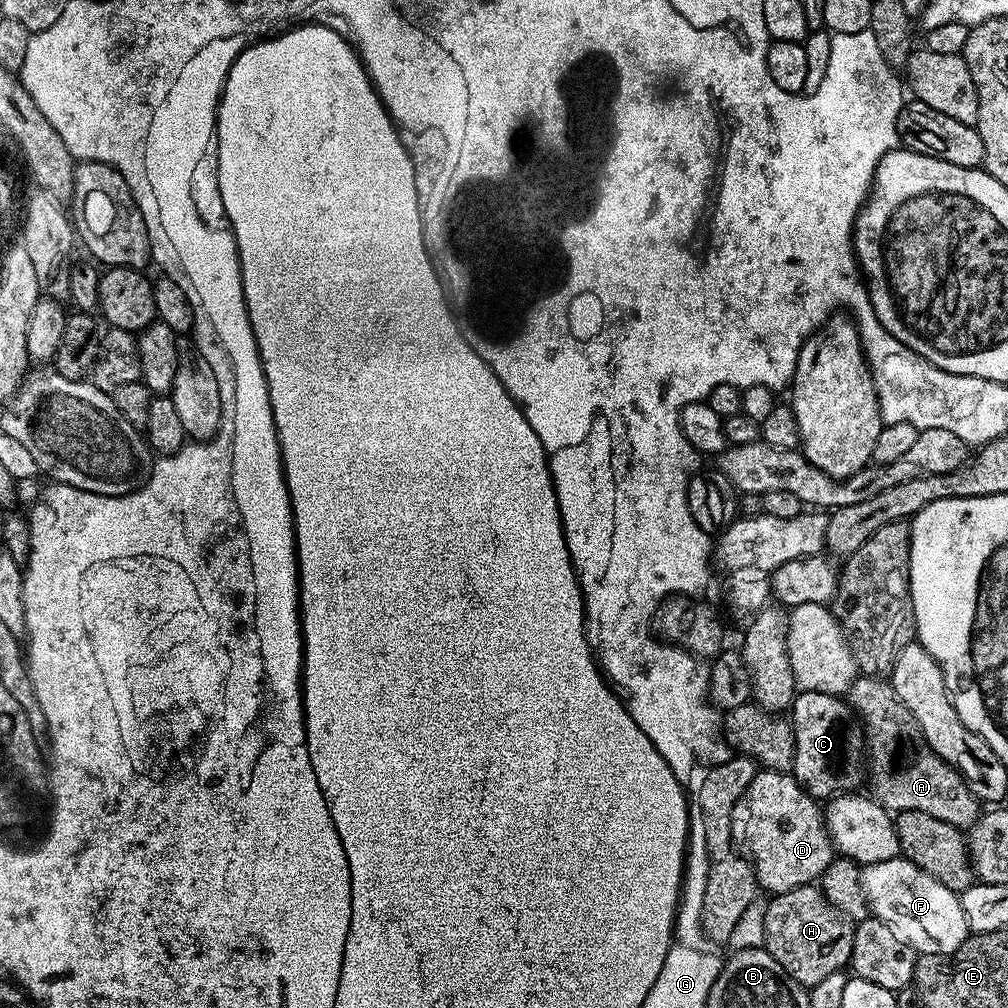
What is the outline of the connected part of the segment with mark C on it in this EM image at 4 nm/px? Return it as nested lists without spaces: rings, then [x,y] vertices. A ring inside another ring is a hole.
[[[797,691],[792,700],[790,719],[794,730],[794,762],[791,775],[796,777],[800,787],[813,798],[831,798],[846,792],[855,792],[860,784],[860,755],[866,752],[866,737],[860,717],[848,706],[847,699],[822,694],[821,692]]]

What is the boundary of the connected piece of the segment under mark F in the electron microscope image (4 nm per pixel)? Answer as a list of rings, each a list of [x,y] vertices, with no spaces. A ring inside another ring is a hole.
[[[903,858],[874,862],[863,865],[860,873],[869,913],[877,916],[882,922],[886,922],[886,926],[890,926],[890,930],[894,930],[894,934],[898,934],[898,938],[906,941],[918,954],[953,956],[958,950],[958,946],[962,946],[962,942],[968,939],[970,935],[968,923],[966,914],[962,914],[959,895],[950,891],[946,886],[942,886],[942,882],[938,882],[938,878],[926,874],[926,870],[914,866],[914,862]]]

